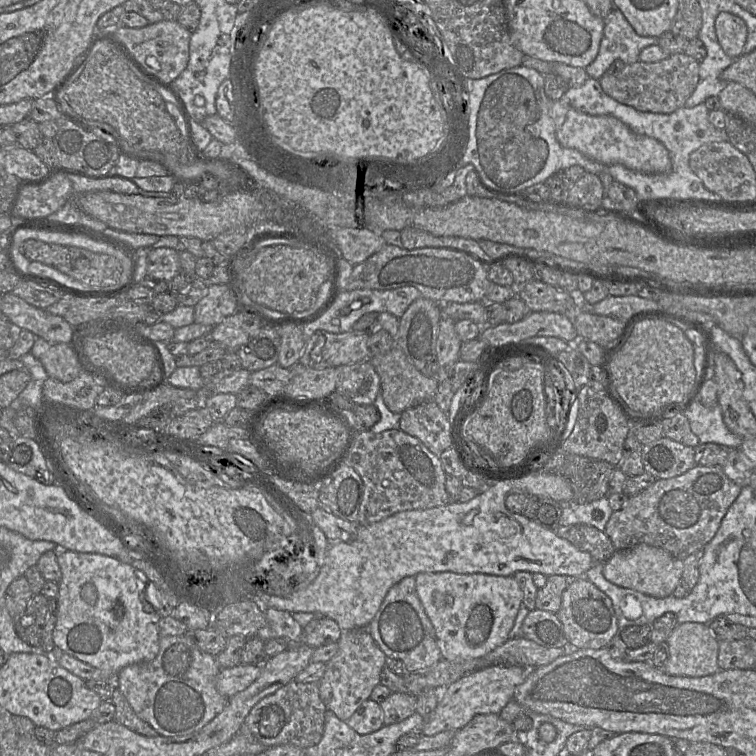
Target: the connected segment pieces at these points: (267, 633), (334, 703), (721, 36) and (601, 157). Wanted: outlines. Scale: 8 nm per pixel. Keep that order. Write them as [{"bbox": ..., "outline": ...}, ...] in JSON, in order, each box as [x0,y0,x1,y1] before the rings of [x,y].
[{"bbox":[256,608,304,643],"outline":[[[276,608],[265,609],[266,622],[256,634],[263,641],[273,638],[286,638],[290,643],[301,643],[304,628],[293,618],[293,615]]]},{"bbox":[319,628,387,722],"outline":[[[367,628],[343,631],[338,645],[337,653],[326,663],[326,671],[319,682],[319,693],[327,710],[347,722],[380,683],[380,674],[386,666],[387,657]]]},{"bbox":[715,12,748,59],"outline":[[[721,12],[715,20],[715,31],[723,51],[733,59],[743,54],[748,29],[745,21],[729,12]]]},{"bbox":[556,109,672,174],"outline":[[[571,109],[556,137],[561,146],[575,149],[587,158],[605,165],[622,164],[629,169],[648,174],[668,173],[672,169],[669,151],[661,142],[634,133],[614,116],[594,116]]]}]

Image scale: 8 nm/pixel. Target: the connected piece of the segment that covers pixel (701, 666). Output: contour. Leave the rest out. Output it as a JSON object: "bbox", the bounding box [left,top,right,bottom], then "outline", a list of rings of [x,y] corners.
{"bbox":[662,622,720,677],"outline":[[[693,622],[677,624],[664,647],[667,649],[668,658],[662,670],[668,675],[702,677],[720,670],[717,662],[719,643],[707,624]]]}

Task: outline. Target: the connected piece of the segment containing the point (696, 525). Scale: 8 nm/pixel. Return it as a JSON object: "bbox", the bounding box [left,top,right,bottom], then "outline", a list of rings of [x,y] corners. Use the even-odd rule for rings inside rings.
{"bbox":[604,465,741,559],"outline":[[[696,465],[679,476],[657,479],[641,492],[628,496],[621,509],[612,512],[604,532],[616,550],[647,544],[684,559],[713,539],[741,489],[726,476],[722,466]]]}

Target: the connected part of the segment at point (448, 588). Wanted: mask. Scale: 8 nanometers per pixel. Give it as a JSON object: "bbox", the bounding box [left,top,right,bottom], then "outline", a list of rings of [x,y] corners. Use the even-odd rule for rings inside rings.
{"bbox":[416,571,523,660],"outline":[[[450,571],[419,573],[416,591],[430,619],[436,642],[445,660],[480,658],[509,639],[523,592],[513,576]]]}

